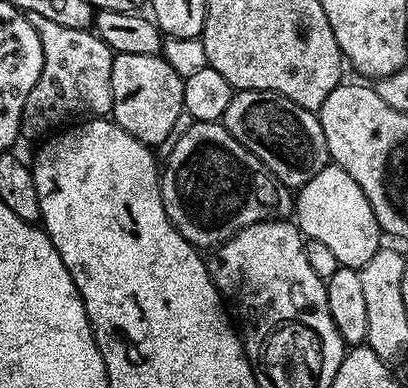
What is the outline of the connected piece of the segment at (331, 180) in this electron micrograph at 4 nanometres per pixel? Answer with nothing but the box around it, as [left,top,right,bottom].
[294,165,382,267]

